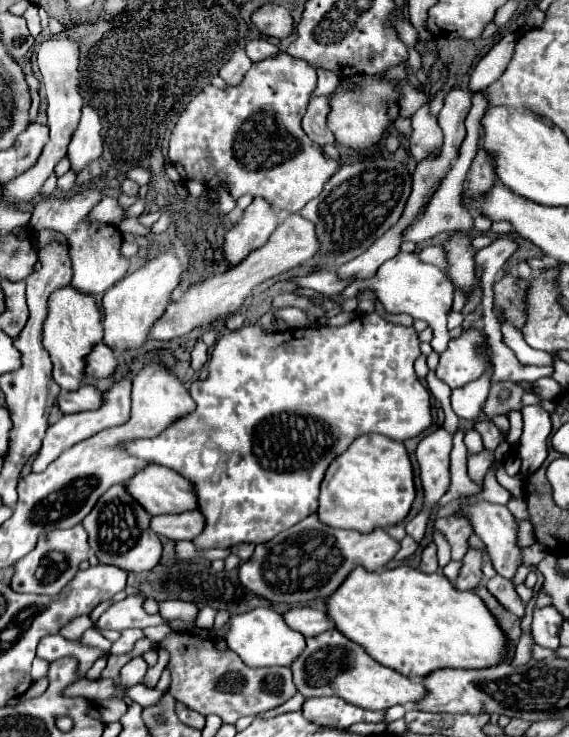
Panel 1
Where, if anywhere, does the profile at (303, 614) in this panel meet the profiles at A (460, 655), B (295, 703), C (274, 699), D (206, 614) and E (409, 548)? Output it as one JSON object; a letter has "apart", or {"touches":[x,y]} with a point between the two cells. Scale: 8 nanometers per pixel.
{"A":{"touches":[327,616]},"B":"apart","C":"apart","D":"apart","E":"apart"}

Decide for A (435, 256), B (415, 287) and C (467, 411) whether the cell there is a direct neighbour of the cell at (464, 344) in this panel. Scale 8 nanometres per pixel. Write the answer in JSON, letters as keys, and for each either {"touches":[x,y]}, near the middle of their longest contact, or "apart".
{"A":"apart","B":{"touches":[446,347]},"C":{"touches":[471,380]}}

